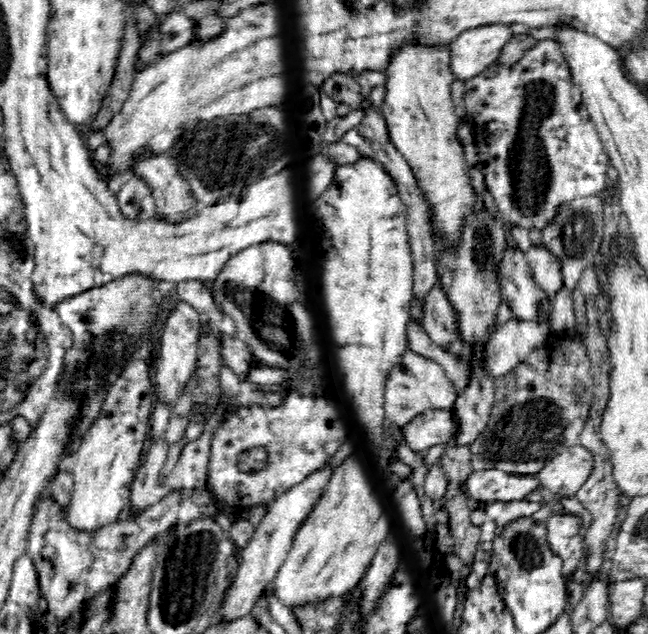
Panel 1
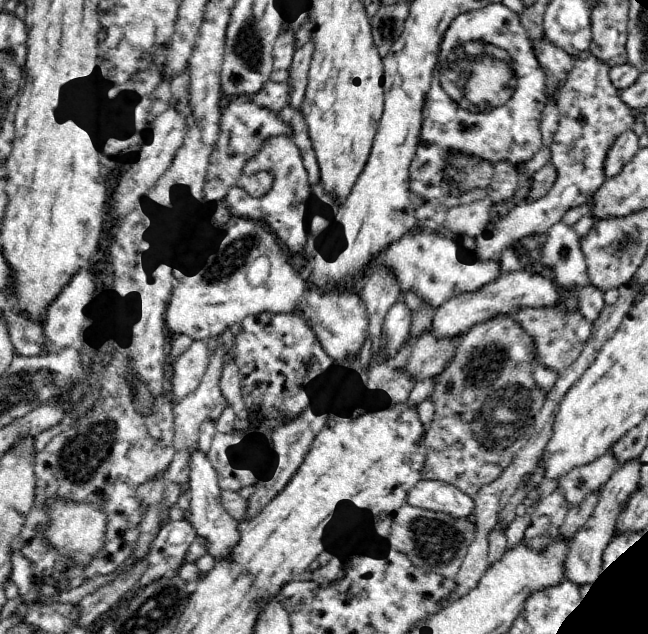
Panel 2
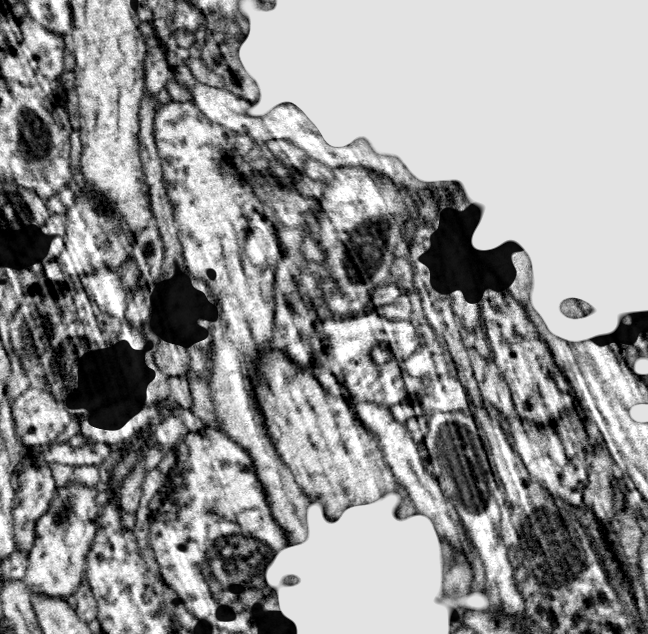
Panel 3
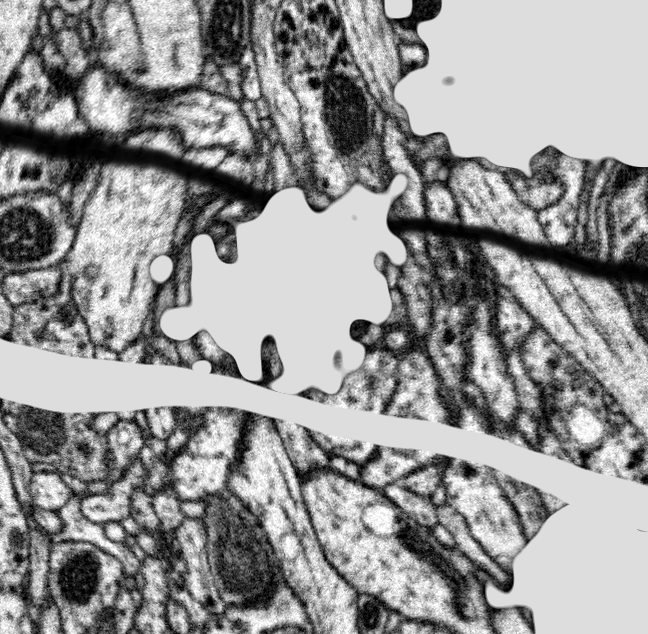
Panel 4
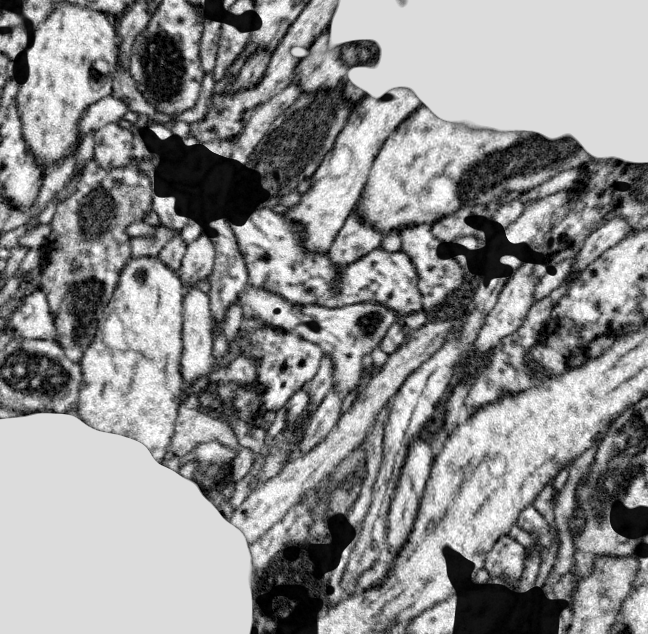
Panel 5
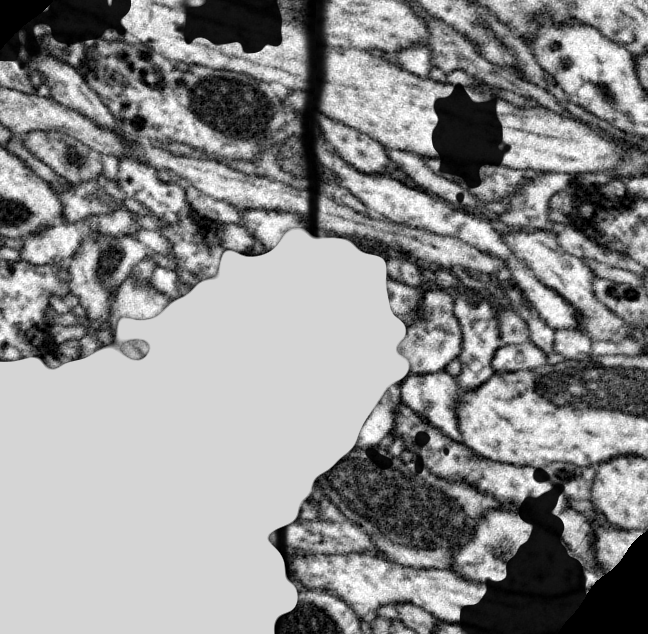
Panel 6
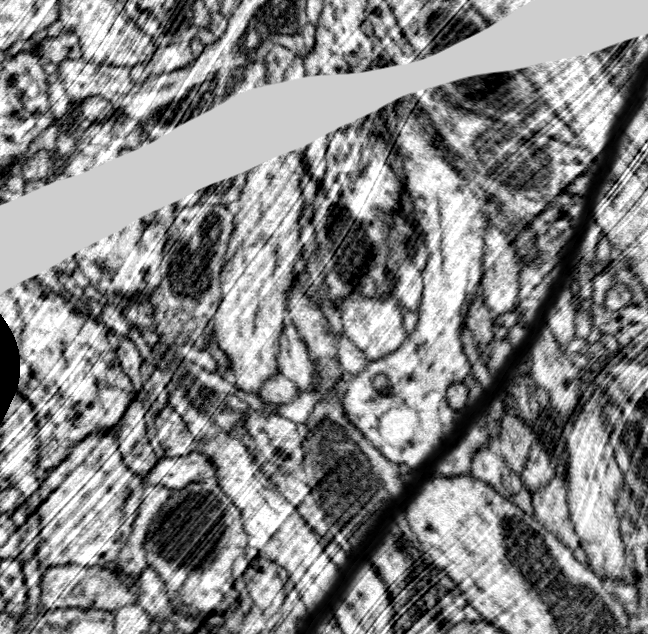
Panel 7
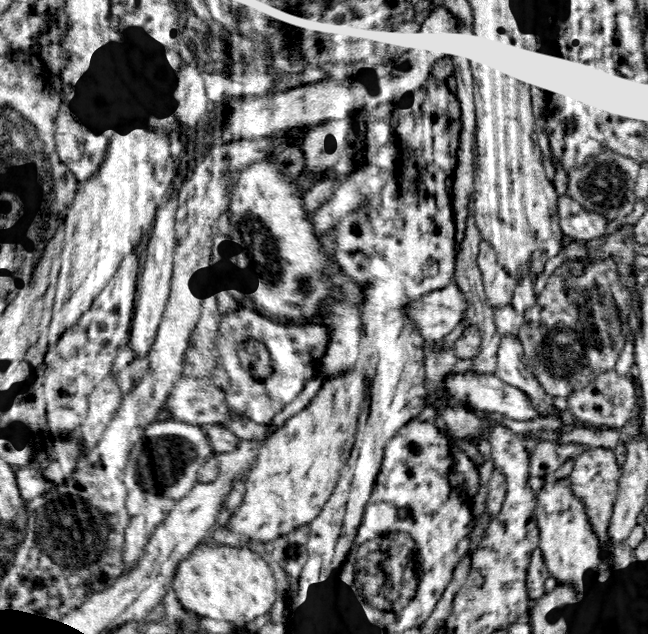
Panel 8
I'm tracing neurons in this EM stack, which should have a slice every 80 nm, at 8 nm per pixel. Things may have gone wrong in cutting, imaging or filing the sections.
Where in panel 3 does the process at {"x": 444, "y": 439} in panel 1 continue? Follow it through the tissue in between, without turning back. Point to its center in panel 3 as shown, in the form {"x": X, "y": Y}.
{"x": 170, "y": 356}

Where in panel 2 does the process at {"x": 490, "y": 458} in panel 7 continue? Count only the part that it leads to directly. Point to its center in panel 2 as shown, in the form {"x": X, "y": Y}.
{"x": 298, "y": 68}

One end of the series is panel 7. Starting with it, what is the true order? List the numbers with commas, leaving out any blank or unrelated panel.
7, 6, 5, 4, 2, 8, 3, 1

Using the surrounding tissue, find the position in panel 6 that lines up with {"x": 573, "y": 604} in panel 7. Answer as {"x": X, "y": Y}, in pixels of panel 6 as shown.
{"x": 626, "y": 389}

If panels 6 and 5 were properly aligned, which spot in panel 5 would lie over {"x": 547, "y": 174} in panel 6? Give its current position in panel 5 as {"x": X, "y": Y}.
{"x": 551, "y": 381}

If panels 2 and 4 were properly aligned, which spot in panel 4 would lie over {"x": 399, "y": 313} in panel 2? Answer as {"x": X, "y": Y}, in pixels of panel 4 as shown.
{"x": 170, "y": 430}

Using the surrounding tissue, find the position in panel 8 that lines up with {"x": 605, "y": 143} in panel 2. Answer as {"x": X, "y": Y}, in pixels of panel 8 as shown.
{"x": 515, "y": 571}

